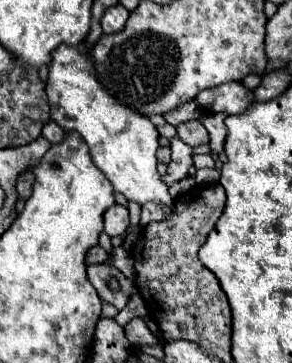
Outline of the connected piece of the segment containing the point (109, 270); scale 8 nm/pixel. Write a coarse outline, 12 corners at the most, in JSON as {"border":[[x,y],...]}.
{"border":[[90,265],[88,279],[104,303],[118,311],[132,281],[114,265]]}

